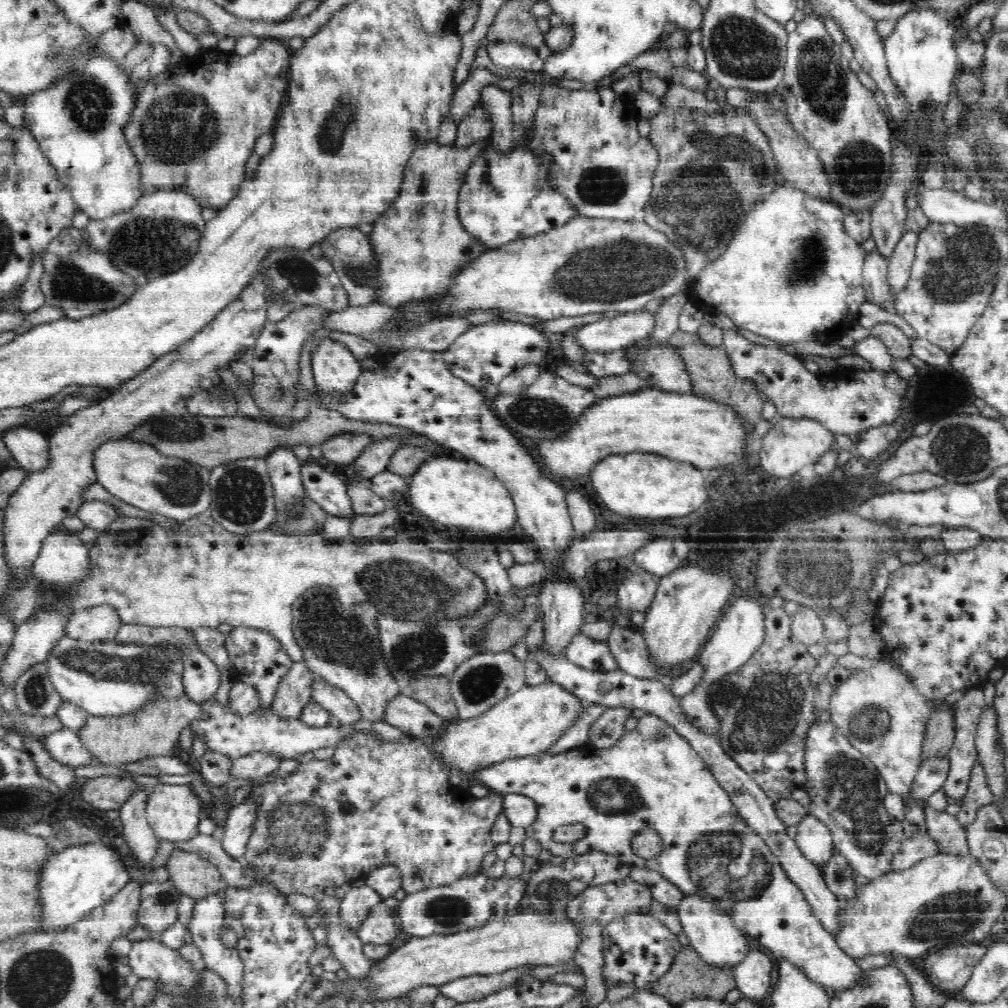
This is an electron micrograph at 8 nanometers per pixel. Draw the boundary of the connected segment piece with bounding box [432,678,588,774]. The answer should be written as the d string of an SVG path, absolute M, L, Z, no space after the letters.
M550 678L536 686L526 684L484 714L473 719L460 719L457 724L448 726L442 738L432 746L432 752L442 756L443 768L456 766L462 772L480 774L506 760L528 758L548 750L572 724L578 722L587 704Z

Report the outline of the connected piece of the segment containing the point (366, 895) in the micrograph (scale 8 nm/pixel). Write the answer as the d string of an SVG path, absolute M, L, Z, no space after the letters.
M368 885L352 887L340 899L340 916L349 927L349 930L355 932L368 916L370 908L382 900L383 898Z

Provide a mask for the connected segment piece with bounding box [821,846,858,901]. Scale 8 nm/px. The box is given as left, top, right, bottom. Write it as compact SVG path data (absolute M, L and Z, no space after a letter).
M834 846L832 858L830 858L828 864L821 869L826 881L827 887L839 898L839 899L853 899L858 896L856 893L857 884L854 882L855 872L854 867L850 866L850 863L846 862L846 858L838 854L838 849Z

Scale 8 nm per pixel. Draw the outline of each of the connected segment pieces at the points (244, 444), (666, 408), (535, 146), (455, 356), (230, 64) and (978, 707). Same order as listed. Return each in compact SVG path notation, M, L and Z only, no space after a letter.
M318 408L311 410L310 416L307 416L304 420L293 424L277 425L271 423L271 421L251 417L251 415L237 417L235 414L232 416L227 414L221 417L202 415L152 417L143 424L144 428L142 426L135 428L132 434L128 434L123 438L132 438L134 441L142 441L153 445L154 448L166 456L184 459L207 469L236 462L240 459L266 459L278 448L293 450L300 443L307 444L311 448L317 444L322 445L324 442L328 442L330 438L340 434L362 435L369 438L369 442L380 442L380 440L386 440L387 438L387 440L399 442L399 446L418 446L418 448L423 448L423 450L430 451L432 454L444 454L446 452L446 457L454 454L454 458L458 458L456 456L457 452L453 452L453 449L434 444L434 441L428 440L427 436L410 436L409 431L403 430L403 428L346 419L340 414L335 414L335 412Z
M656 388L598 398L565 433L555 439L536 440L536 448L544 468L552 476L570 480L590 474L598 460L624 453L662 455L696 468L728 468L746 456L742 448L748 428L726 405L692 392L666 392Z
M546 85L544 92L542 92L542 96L540 96L540 106L538 106L538 110L532 118L532 140L530 140L530 144L528 144L526 148L530 148L532 153L536 152L536 154L542 153L546 154L546 156L550 156L550 159L553 161L553 164L548 166L548 181L550 181L549 184L551 184L551 188L553 188L557 194L566 198L567 204L574 207L574 210L578 211L578 215L582 215L582 218L614 219L621 222L626 222L627 220L643 220L643 211L644 208L646 208L646 204L650 202L654 176L656 175L659 164L658 151L655 150L651 140L641 136L638 131L640 116L633 100L619 97L611 86L599 89L600 90L587 87L584 88L584 90L567 90L558 85Z
M486 322L466 329L442 351L450 372L472 386L484 390L486 384L498 384L512 372L532 366L530 362L542 362L548 354L548 340L532 326L520 322Z
M260 38L260 46L254 50L248 56L239 56L235 52L231 52L226 56L222 56L220 62L212 64L210 62L210 56L212 54L202 54L200 60L196 58L196 54L192 54L192 58L186 58L182 60L180 64L171 65L166 72L158 74L154 78L148 78L148 84L146 86L139 86L137 90L135 108L132 110L132 114L126 124L126 128L123 129L123 140L125 140L127 146L130 146L131 154L134 154L135 161L140 169L140 184L142 184L142 194L148 195L156 190L182 190L186 191L186 194L194 198L195 202L198 202L202 208L214 208L220 210L225 207L230 200L238 194L239 188L246 182L245 170L246 164L248 164L248 158L252 156L254 152L255 142L258 137L263 134L271 133L274 131L277 120L282 111L282 100L286 96L286 91L289 83L289 69L292 51L287 45L287 41L278 40L276 38Z
M982 689L964 690L964 695L960 700L955 702L955 739L952 748L948 752L949 757L949 773L945 783L941 786L942 790L950 800L960 800L968 790L968 781L970 780L970 772L974 768L974 762L978 755L975 747L976 733L979 725L980 717L986 708L984 701L984 693Z

